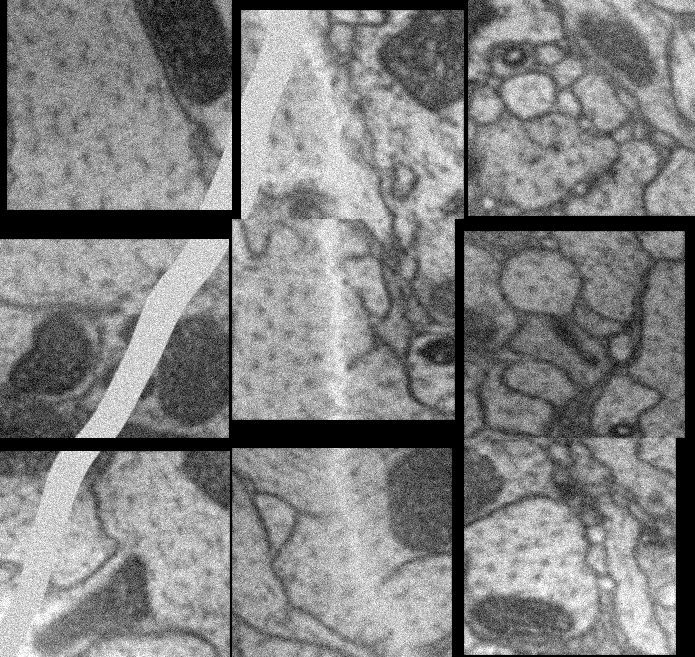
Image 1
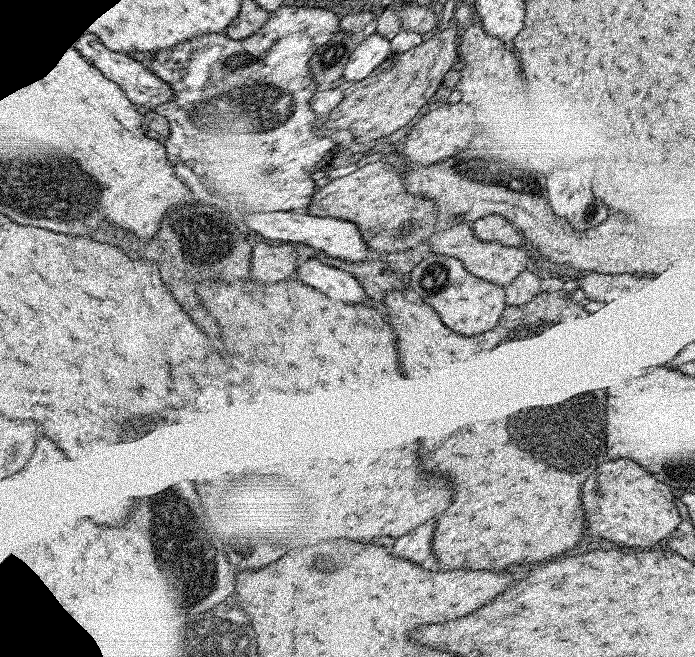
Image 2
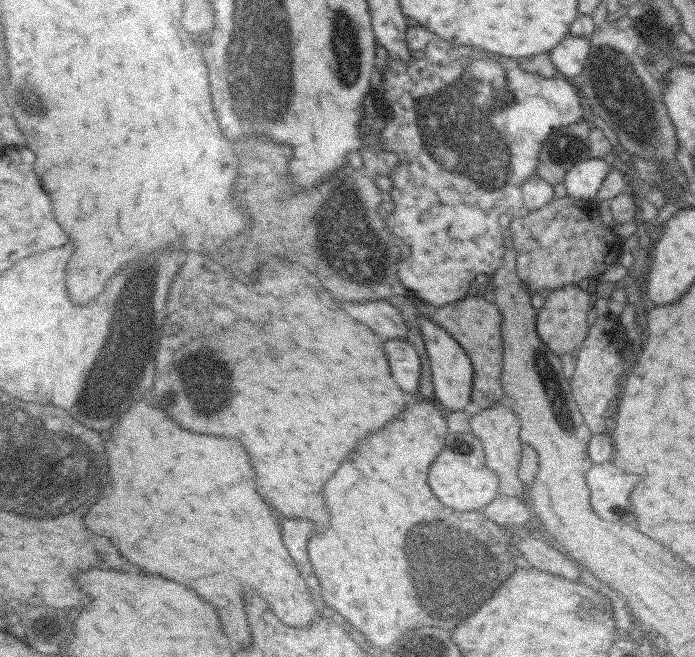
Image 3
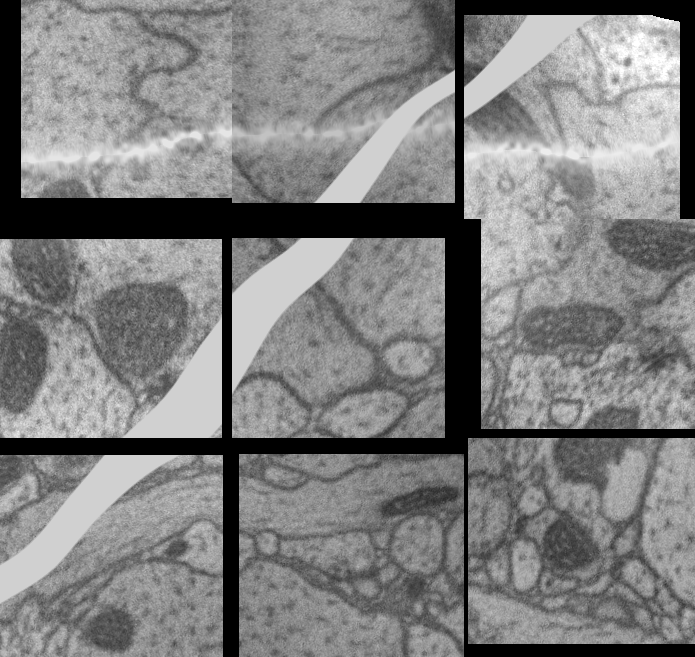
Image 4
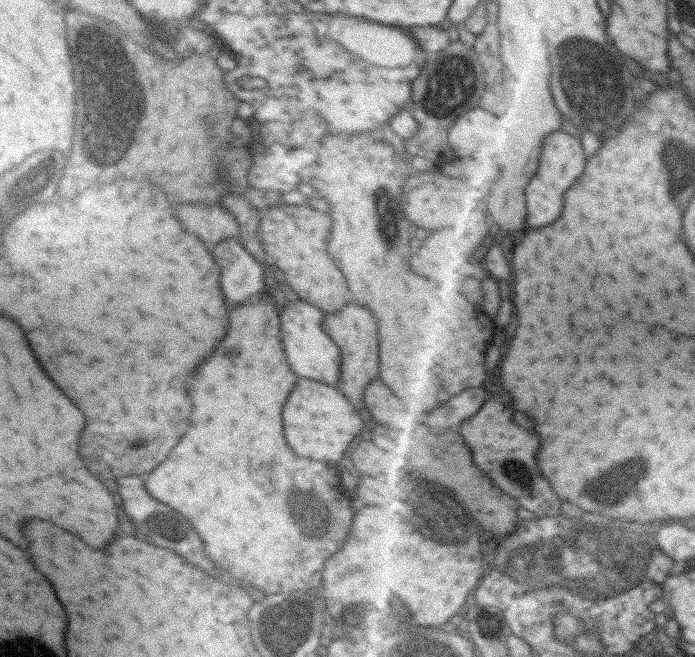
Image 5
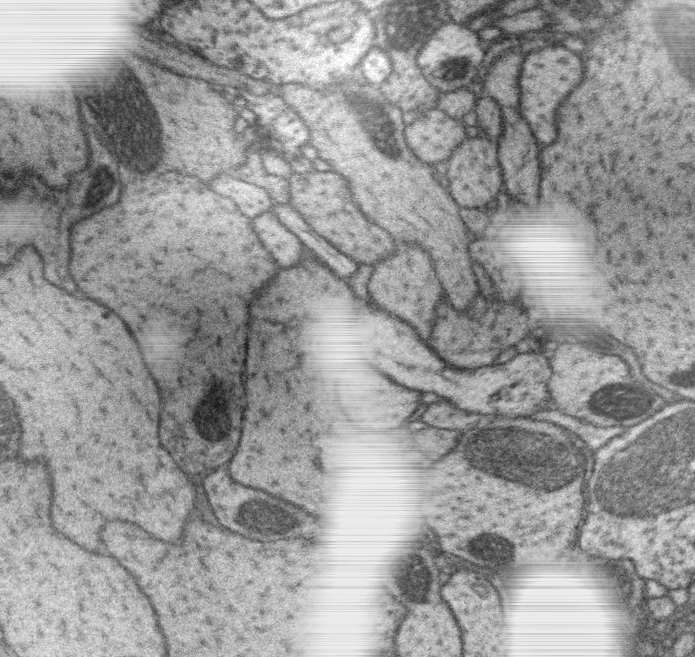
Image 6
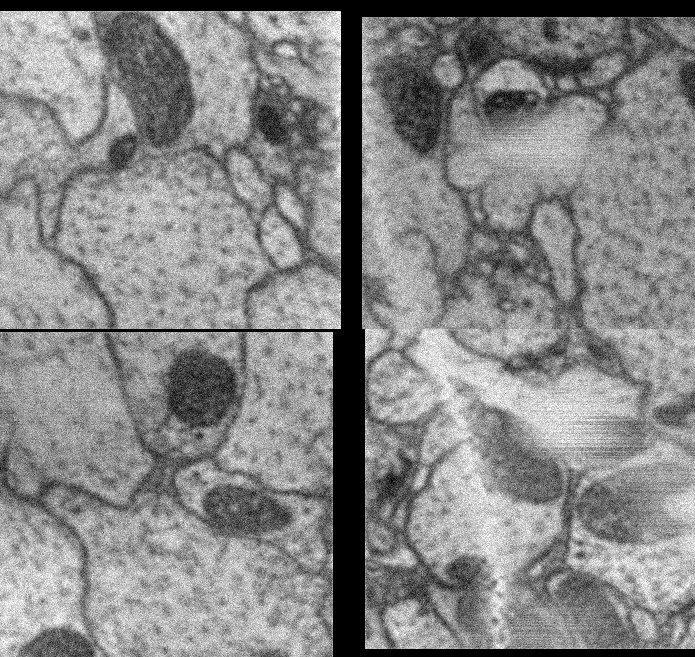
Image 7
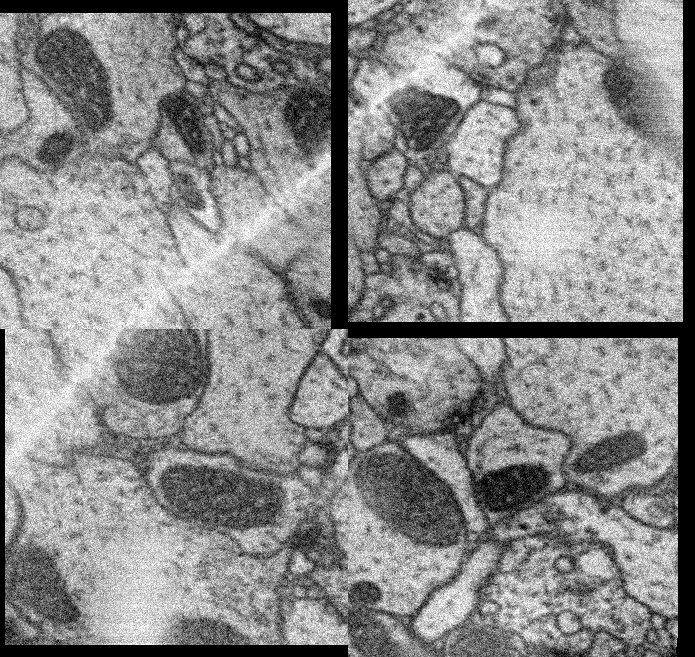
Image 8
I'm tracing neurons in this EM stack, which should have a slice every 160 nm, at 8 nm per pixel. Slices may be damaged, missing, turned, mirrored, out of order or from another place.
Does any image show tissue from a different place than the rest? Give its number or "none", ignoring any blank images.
none

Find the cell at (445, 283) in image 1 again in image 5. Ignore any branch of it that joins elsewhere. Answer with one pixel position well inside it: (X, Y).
(296, 235)

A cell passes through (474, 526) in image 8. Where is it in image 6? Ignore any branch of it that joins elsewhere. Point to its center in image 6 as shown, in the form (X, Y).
(516, 386)

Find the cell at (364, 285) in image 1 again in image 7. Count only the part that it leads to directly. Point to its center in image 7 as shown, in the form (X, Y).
(280, 240)

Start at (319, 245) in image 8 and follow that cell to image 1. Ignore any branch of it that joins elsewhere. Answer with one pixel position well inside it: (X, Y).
(515, 412)

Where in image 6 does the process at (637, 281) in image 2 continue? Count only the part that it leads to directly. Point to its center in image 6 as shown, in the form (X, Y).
(436, 443)

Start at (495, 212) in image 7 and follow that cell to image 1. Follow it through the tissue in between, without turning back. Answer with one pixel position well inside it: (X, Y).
(542, 283)

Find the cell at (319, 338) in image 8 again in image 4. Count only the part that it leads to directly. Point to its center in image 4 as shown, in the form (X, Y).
(154, 269)

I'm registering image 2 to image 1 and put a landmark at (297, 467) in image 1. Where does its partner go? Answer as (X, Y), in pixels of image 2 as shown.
(430, 484)

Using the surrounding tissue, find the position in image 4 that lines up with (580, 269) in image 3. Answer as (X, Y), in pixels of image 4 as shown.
(449, 558)

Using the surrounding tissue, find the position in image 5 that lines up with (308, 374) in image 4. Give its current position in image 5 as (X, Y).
(271, 385)

